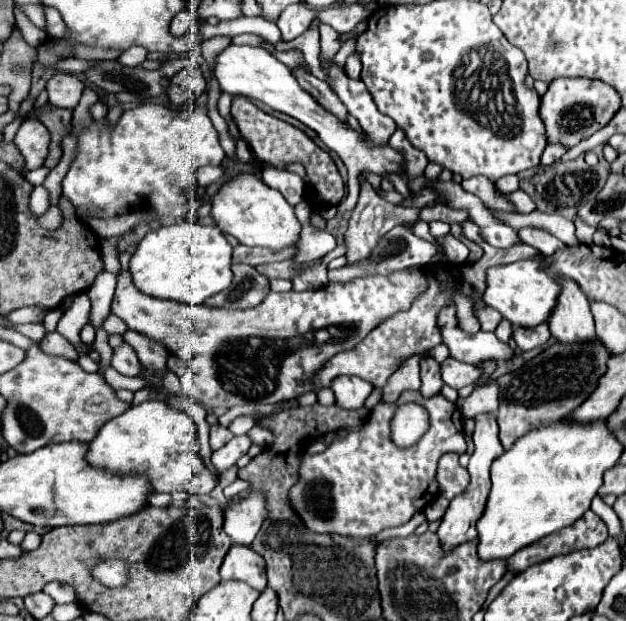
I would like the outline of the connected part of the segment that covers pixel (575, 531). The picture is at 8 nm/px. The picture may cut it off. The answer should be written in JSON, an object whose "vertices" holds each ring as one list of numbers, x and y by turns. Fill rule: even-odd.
{"vertices":[[587,510,573,526,565,530,557,530,541,540,537,540,533,546,527,546,525,550,519,550,513,554,513,558,507,558,507,572,519,574,525,568,545,562,559,554,569,554,573,550,591,548,607,540,607,526,605,522,591,510]]}

